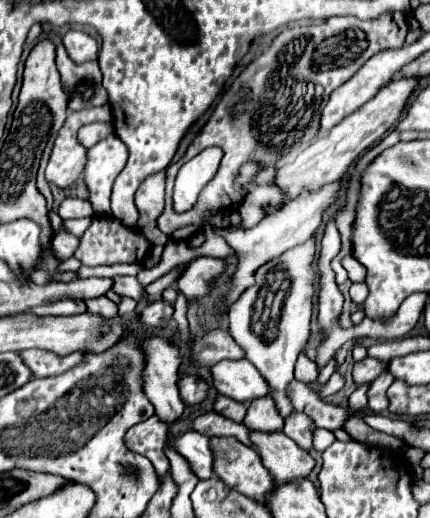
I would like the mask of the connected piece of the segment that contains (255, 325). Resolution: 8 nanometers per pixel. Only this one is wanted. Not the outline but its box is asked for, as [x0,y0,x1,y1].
[229,236,319,418]

